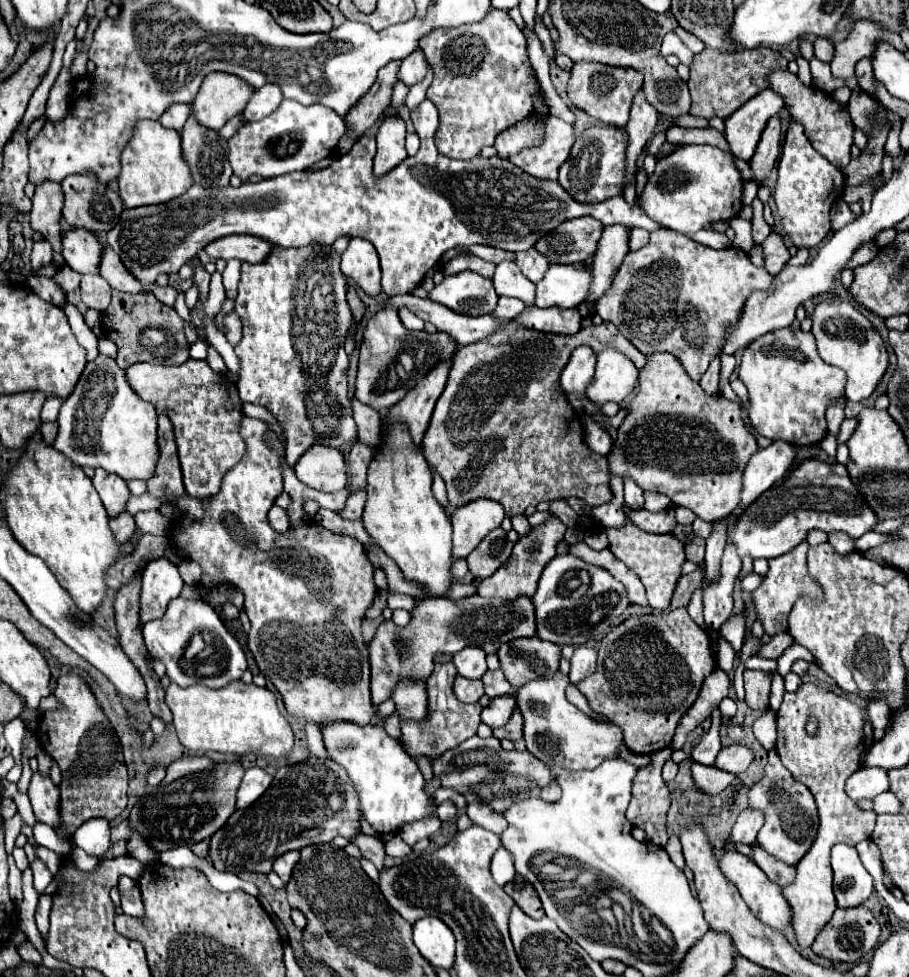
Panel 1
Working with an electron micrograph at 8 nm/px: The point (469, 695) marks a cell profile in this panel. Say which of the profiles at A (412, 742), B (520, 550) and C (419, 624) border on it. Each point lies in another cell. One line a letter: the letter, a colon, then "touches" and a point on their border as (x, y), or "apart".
A: touches (457, 697)
B: apart
C: apart

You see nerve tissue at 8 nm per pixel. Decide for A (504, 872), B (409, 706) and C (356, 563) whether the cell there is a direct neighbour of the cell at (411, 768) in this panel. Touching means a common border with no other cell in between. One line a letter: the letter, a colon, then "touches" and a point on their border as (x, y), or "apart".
A: apart
B: apart
C: touches (347, 720)

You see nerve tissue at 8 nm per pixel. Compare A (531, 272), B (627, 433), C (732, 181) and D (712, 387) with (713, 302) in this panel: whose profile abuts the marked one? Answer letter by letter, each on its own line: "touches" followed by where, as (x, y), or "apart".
A: apart
B: touches (677, 360)
C: touches (674, 230)
D: touches (708, 366)

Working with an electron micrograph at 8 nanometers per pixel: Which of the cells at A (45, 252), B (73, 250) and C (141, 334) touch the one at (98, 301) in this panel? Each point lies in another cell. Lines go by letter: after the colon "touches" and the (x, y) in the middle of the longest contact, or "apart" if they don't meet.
A: apart
B: touches (91, 274)
C: touches (109, 301)

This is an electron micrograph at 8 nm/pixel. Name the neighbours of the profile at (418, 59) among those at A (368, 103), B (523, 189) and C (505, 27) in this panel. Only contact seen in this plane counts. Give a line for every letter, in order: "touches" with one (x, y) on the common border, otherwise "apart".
A: touches (398, 70)
B: apart
C: touches (423, 54)

